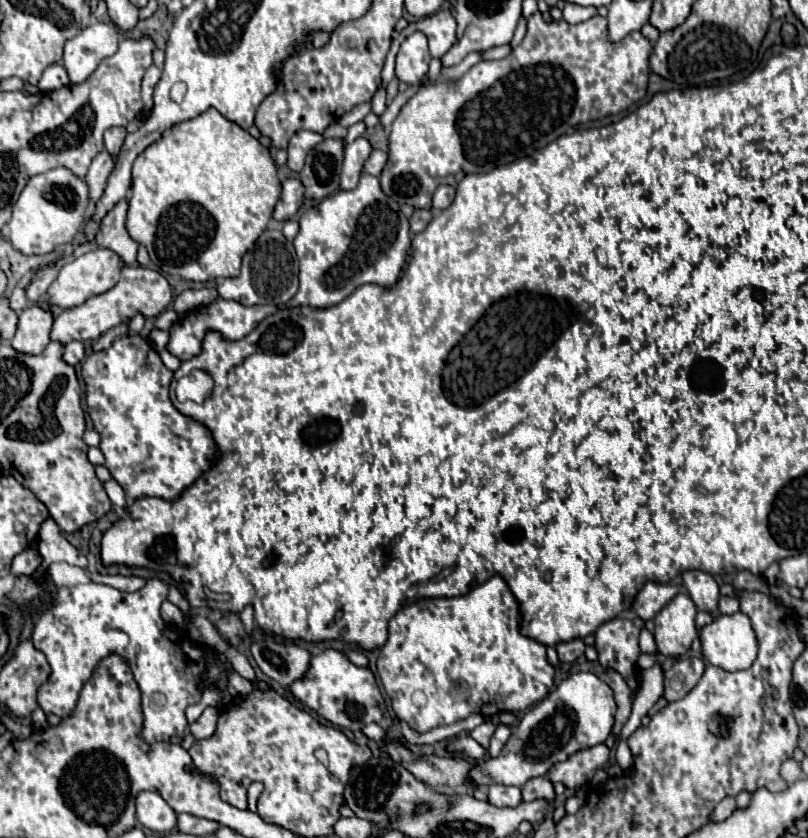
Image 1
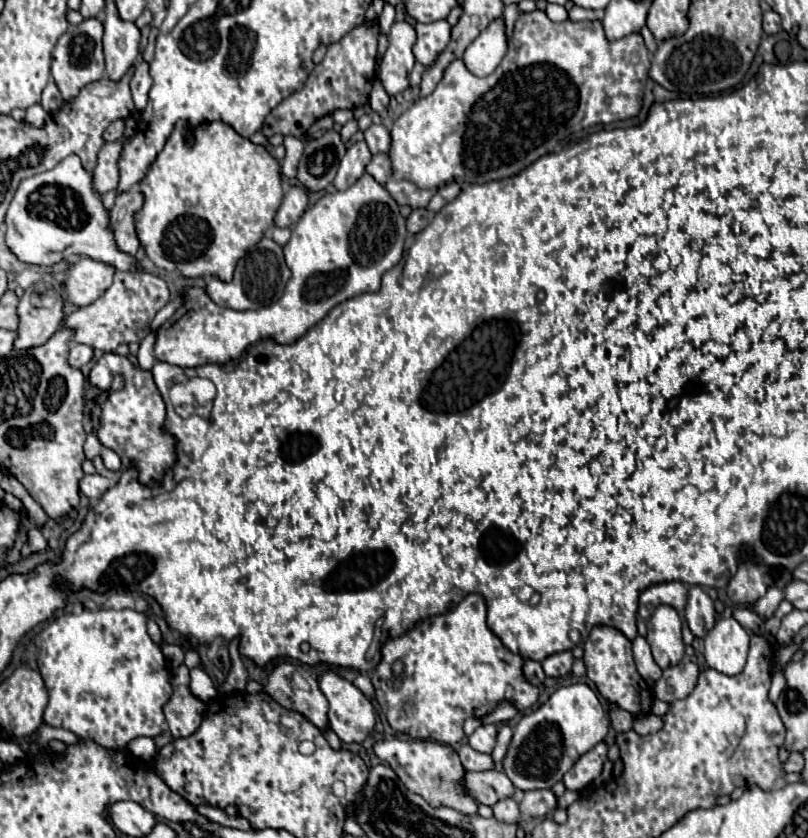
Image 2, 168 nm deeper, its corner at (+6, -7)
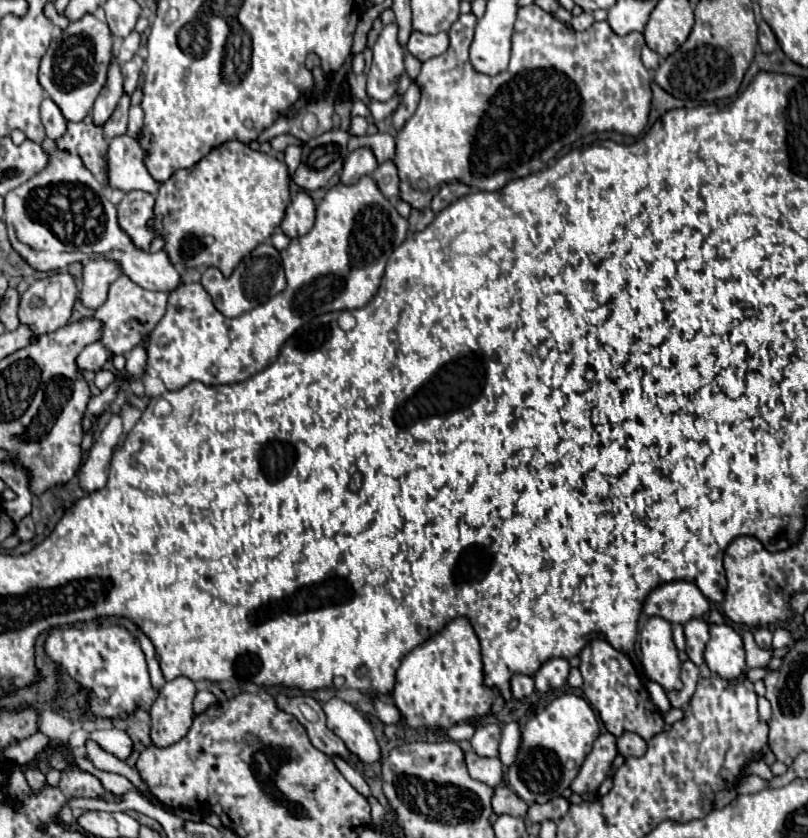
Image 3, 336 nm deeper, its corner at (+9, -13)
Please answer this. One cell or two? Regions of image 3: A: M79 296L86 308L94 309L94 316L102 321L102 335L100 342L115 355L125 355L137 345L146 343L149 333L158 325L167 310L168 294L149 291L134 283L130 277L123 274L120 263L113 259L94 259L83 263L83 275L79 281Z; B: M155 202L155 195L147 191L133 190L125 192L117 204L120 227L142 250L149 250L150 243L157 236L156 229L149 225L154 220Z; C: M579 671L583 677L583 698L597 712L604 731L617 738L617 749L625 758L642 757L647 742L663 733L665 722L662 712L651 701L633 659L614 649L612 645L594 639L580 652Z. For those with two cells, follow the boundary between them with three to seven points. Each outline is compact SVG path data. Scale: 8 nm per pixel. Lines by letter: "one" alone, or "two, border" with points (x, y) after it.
A: two, border (122, 273), (109, 286), (105, 300), (95, 310)
B: one
C: two, border (616, 737), (629, 731), (635, 732), (646, 742)

